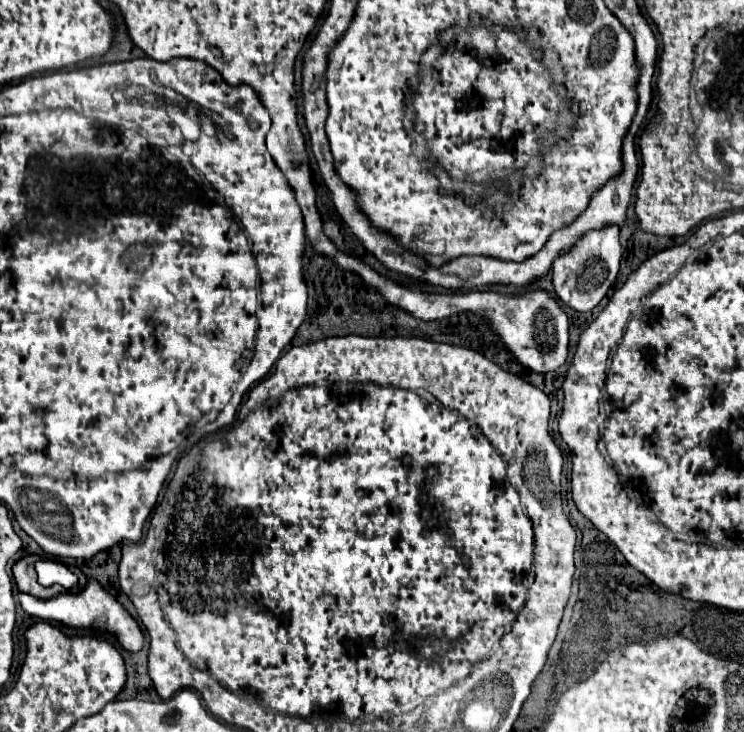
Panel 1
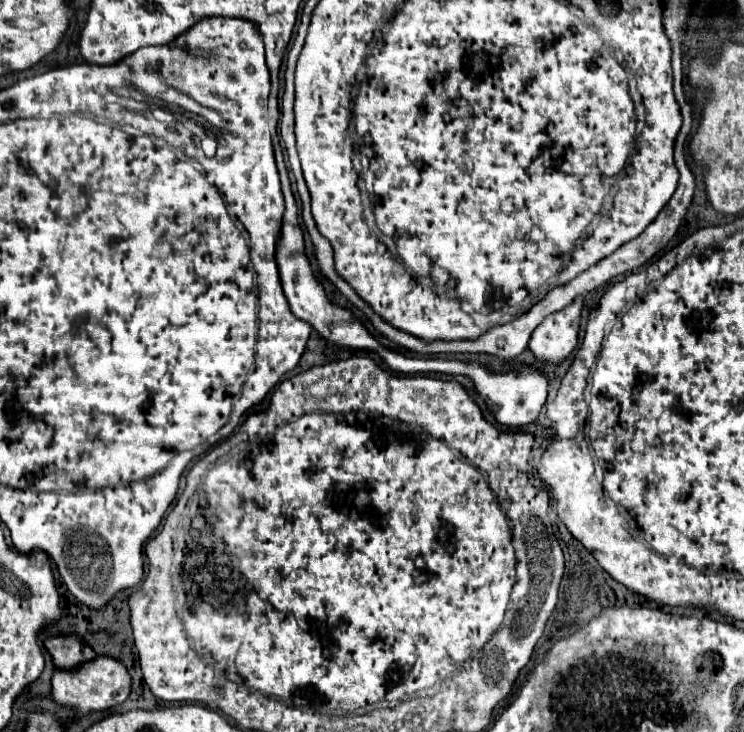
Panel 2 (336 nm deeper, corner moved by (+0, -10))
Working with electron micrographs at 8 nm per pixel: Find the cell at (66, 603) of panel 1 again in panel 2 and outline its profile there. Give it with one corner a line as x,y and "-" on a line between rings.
96,656
88,664
78,664
74,672
62,672
62,668
54,668
52,674
52,698
64,706
74,706
80,712
106,710
116,704
122,704
132,692
132,676
128,668
116,660
114,656

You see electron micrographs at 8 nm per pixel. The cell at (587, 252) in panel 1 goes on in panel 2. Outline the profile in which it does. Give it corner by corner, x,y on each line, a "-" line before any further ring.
578,296
574,304
546,316
546,320
532,332
530,350
542,360
556,364
562,362
578,344
582,306
584,300
582,296

